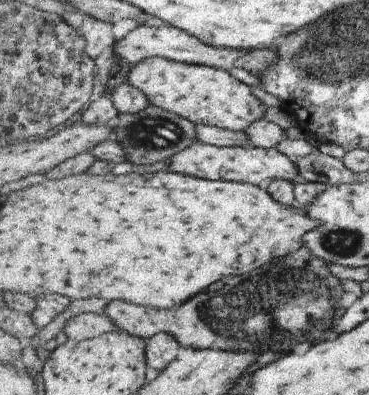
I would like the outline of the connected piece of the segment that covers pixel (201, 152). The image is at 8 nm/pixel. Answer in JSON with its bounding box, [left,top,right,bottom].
[169,140,306,186]

